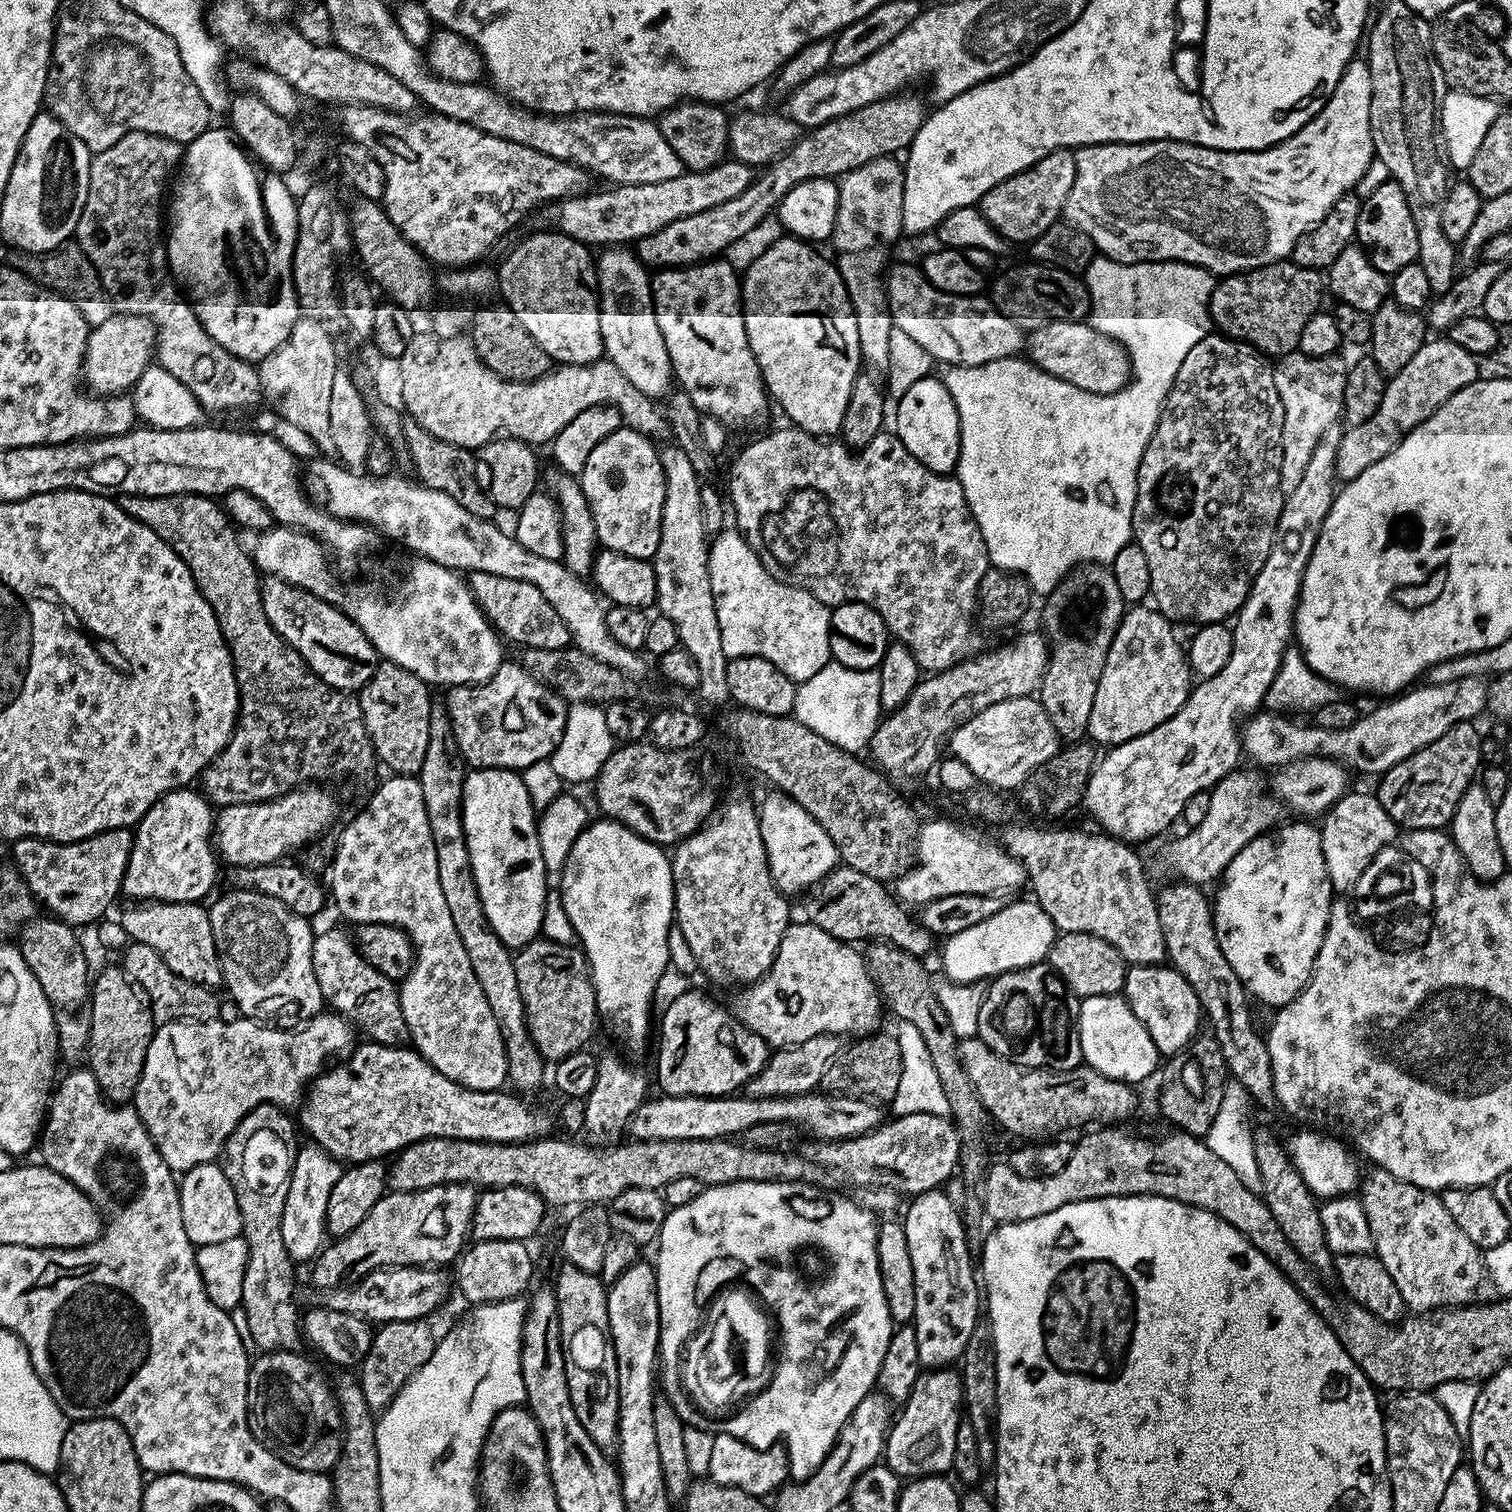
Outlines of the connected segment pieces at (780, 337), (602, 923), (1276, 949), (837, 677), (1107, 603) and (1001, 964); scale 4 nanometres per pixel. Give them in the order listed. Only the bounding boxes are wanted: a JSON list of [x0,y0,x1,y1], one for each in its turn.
[[742,238,862,438],[558,818,676,1048],[1211,822,1334,1006],[792,662,882,754],[1038,564,1126,742],[943,899,1058,984]]

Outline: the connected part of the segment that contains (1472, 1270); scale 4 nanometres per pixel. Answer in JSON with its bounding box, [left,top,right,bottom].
[1358,1167,1486,1314]

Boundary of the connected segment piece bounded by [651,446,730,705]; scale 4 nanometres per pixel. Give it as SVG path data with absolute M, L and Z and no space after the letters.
M675 446L659 449L666 494L662 506L660 541L652 557L656 575L656 603L659 615L670 618L678 630L680 647L698 662L700 686L698 695L708 704L728 704L726 666L729 657L722 650L722 630L718 630L718 610L714 606L714 590L710 590L708 569L709 533L704 533L704 496L700 493L700 475L690 466L690 458Z

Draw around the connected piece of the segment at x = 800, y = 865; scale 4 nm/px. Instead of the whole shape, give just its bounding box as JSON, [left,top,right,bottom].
[758,795,840,894]

